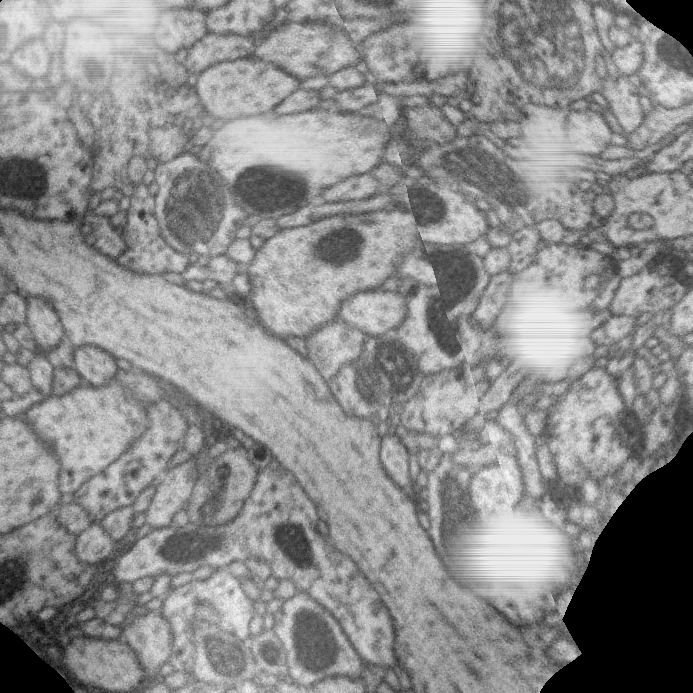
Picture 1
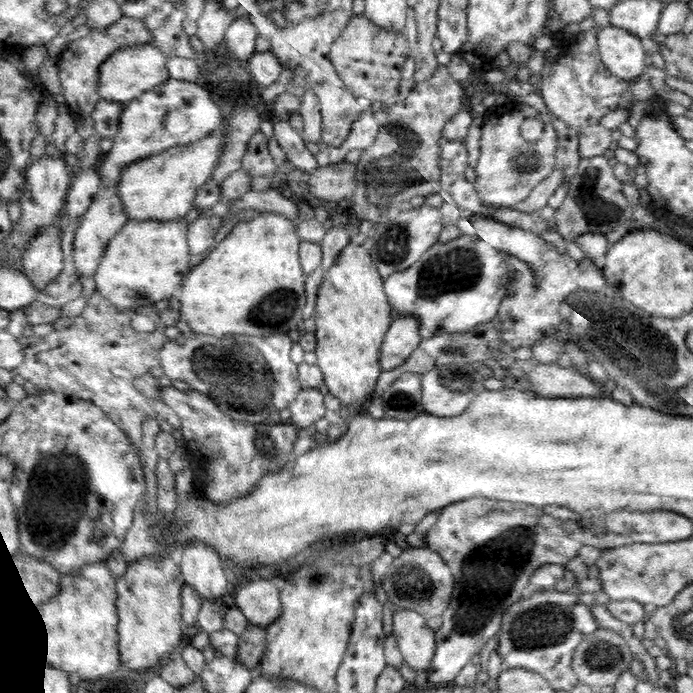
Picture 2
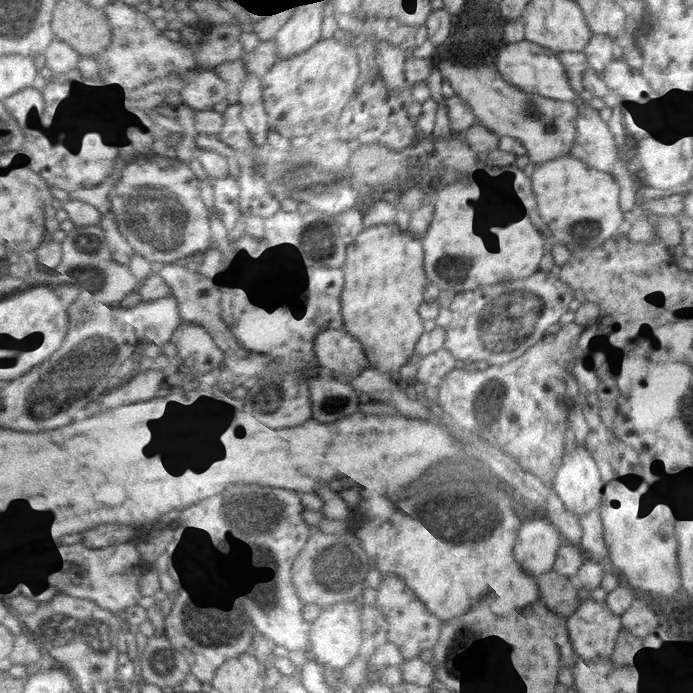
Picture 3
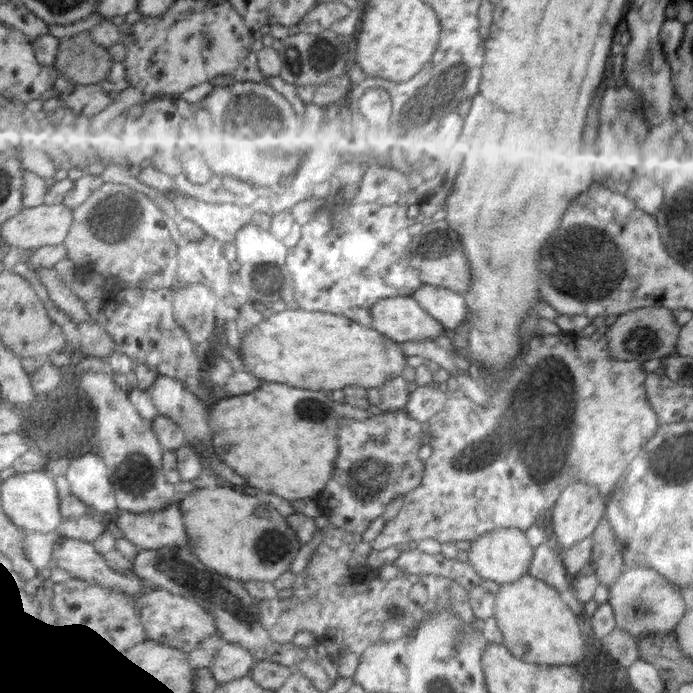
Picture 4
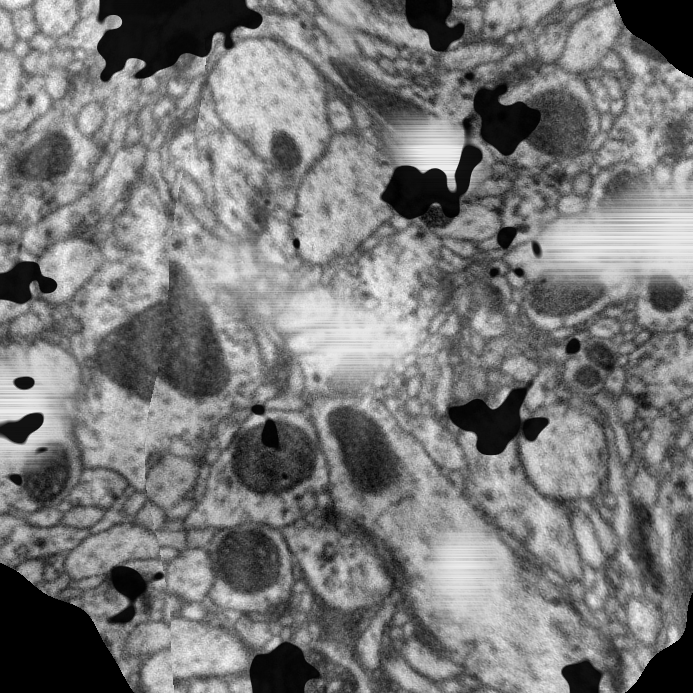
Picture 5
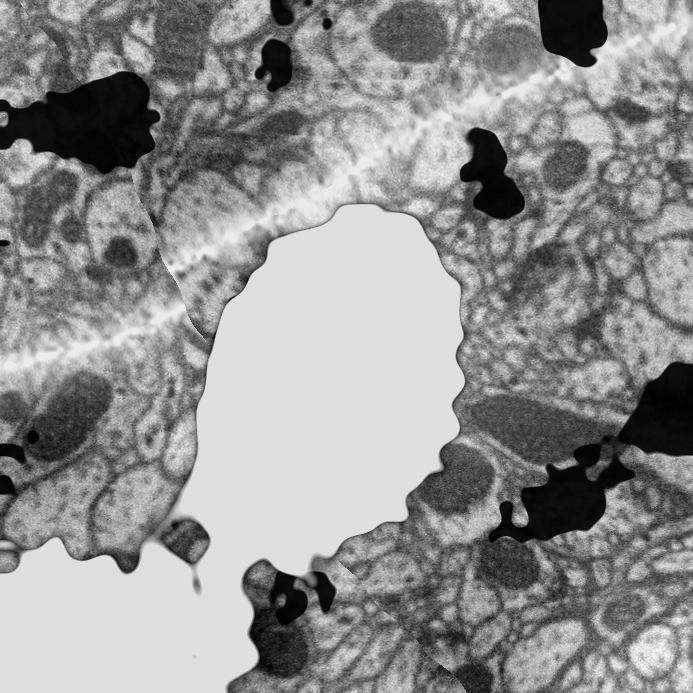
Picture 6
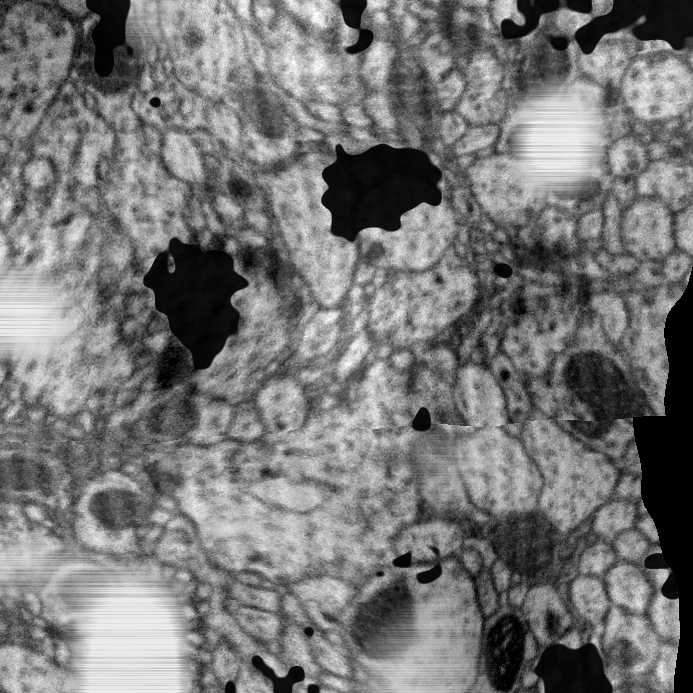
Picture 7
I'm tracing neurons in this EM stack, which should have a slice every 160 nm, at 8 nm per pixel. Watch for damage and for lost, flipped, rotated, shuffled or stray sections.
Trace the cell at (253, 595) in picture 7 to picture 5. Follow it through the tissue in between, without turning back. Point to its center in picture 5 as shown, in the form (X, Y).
(169, 483)

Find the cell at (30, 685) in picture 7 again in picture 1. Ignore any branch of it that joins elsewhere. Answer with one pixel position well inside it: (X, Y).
(111, 667)

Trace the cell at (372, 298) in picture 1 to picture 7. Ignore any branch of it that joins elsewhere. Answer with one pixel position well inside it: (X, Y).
(284, 412)

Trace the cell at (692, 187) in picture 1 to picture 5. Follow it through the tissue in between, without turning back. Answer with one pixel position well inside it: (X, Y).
(685, 166)

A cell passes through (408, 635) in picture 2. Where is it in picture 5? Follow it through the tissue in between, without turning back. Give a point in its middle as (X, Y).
(102, 553)

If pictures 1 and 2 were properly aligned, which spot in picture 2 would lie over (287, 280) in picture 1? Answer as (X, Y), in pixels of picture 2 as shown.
(349, 370)

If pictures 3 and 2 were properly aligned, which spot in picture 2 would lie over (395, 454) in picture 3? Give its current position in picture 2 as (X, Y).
(362, 477)

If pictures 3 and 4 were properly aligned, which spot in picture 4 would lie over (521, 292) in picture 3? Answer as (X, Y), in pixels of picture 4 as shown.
(344, 487)

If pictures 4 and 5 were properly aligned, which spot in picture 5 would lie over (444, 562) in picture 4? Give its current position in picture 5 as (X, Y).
(76, 223)

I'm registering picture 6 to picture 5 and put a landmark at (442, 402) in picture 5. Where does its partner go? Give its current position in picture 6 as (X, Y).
(551, 337)

